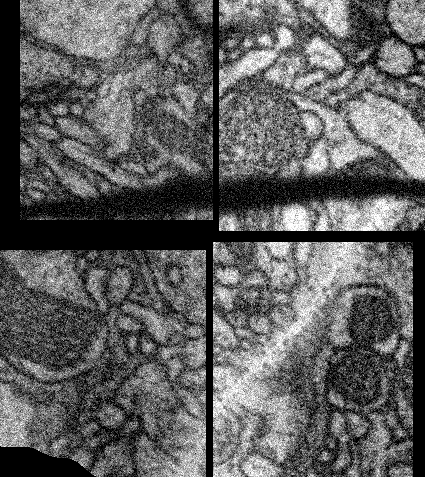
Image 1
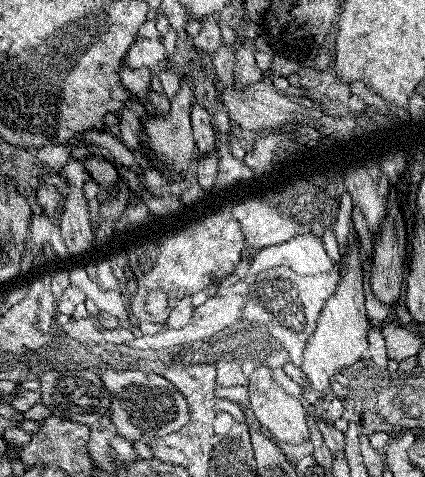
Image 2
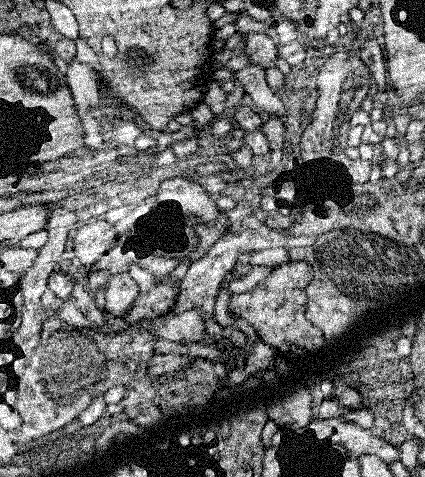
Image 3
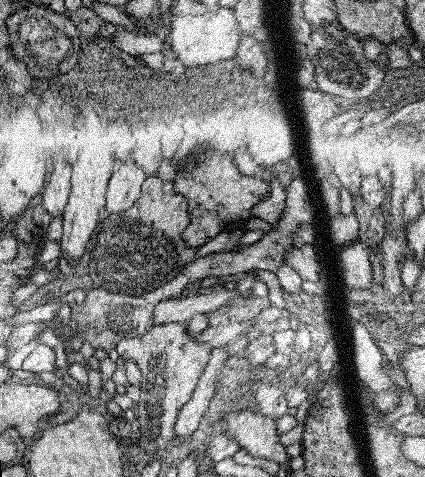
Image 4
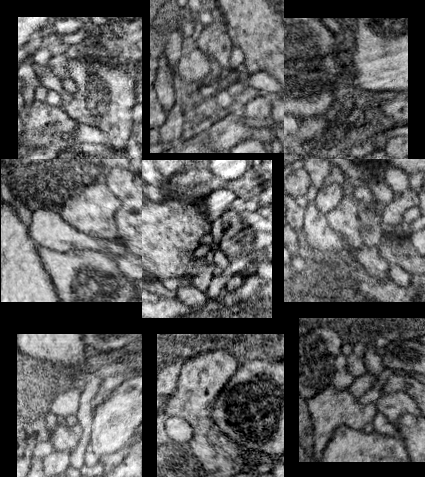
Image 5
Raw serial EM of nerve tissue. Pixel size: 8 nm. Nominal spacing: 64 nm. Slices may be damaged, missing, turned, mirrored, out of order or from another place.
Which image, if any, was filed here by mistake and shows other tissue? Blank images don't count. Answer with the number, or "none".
none

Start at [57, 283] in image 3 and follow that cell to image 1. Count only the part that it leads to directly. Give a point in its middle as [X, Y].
[221, 377]

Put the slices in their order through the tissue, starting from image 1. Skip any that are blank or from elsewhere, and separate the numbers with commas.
1, 2, 5, 4, 3

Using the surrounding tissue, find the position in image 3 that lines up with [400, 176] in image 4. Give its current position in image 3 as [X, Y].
[35, 298]

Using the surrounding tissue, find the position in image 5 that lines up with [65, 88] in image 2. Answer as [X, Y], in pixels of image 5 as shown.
[279, 30]

